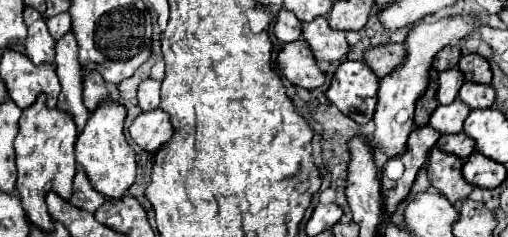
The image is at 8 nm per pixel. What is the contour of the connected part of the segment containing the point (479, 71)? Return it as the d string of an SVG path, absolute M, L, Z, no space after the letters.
M468 54L462 56L458 62L460 72L464 74L464 78L468 82L476 82L476 84L490 84L492 80L492 72L490 72L490 64L486 58L478 56L478 54Z

